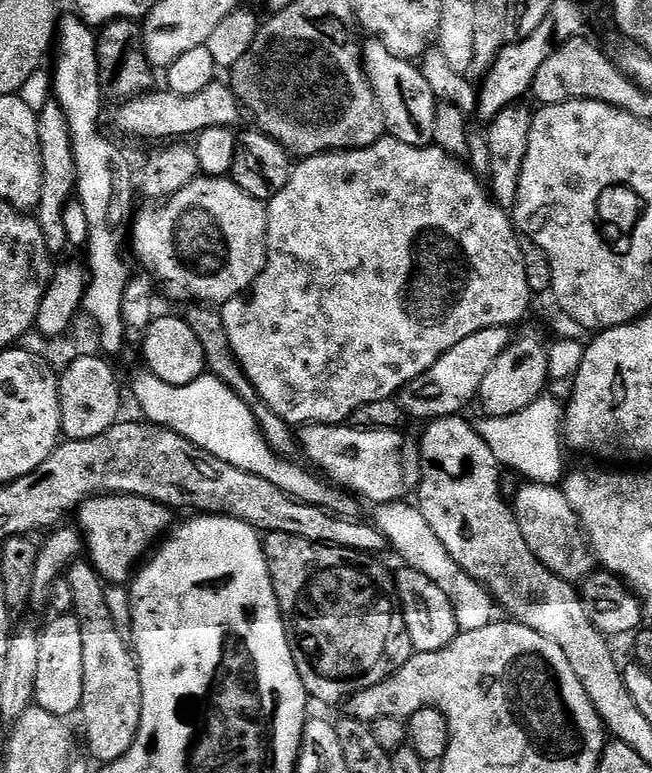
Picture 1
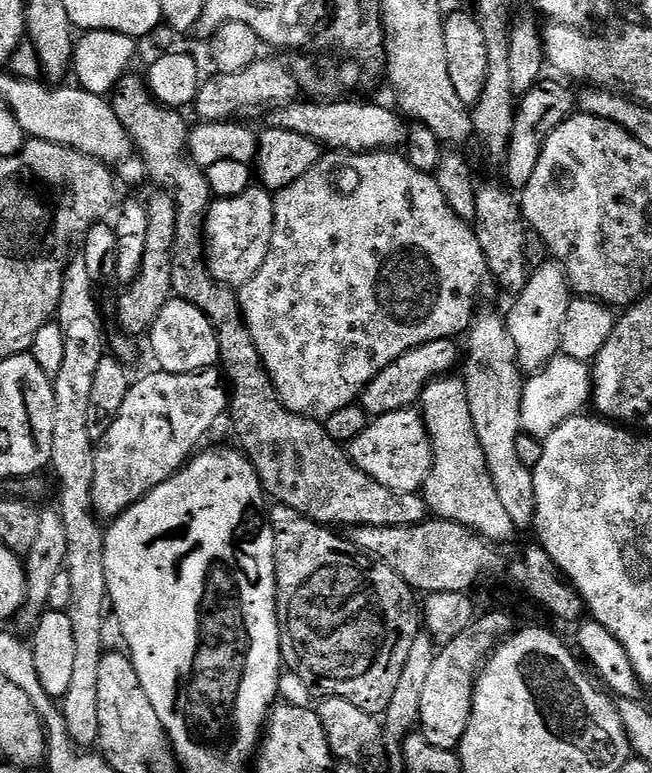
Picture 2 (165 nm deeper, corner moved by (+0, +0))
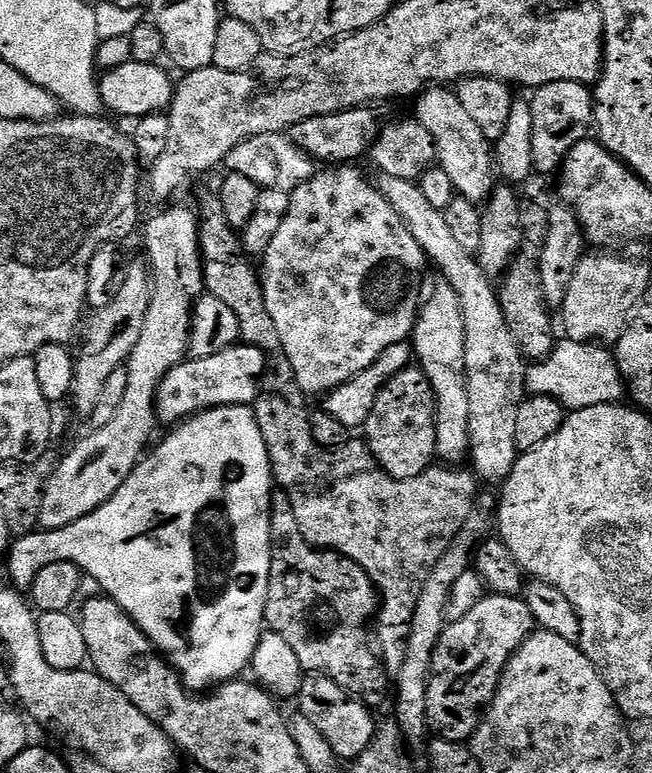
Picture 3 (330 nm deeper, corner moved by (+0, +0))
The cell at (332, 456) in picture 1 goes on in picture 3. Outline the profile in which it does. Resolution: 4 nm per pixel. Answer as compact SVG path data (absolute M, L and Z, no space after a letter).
M419 366L401 370L380 389L374 410L362 429L368 449L395 480L418 478L433 467L436 454L436 398L426 374Z

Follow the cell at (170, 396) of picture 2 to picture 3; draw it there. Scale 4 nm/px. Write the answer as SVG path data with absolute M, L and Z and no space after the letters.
M238 342L222 354L210 354L210 358L186 358L160 383L156 392L156 414L161 425L175 426L190 420L209 408L255 405L260 397L260 386L266 375L268 363L254 346Z

